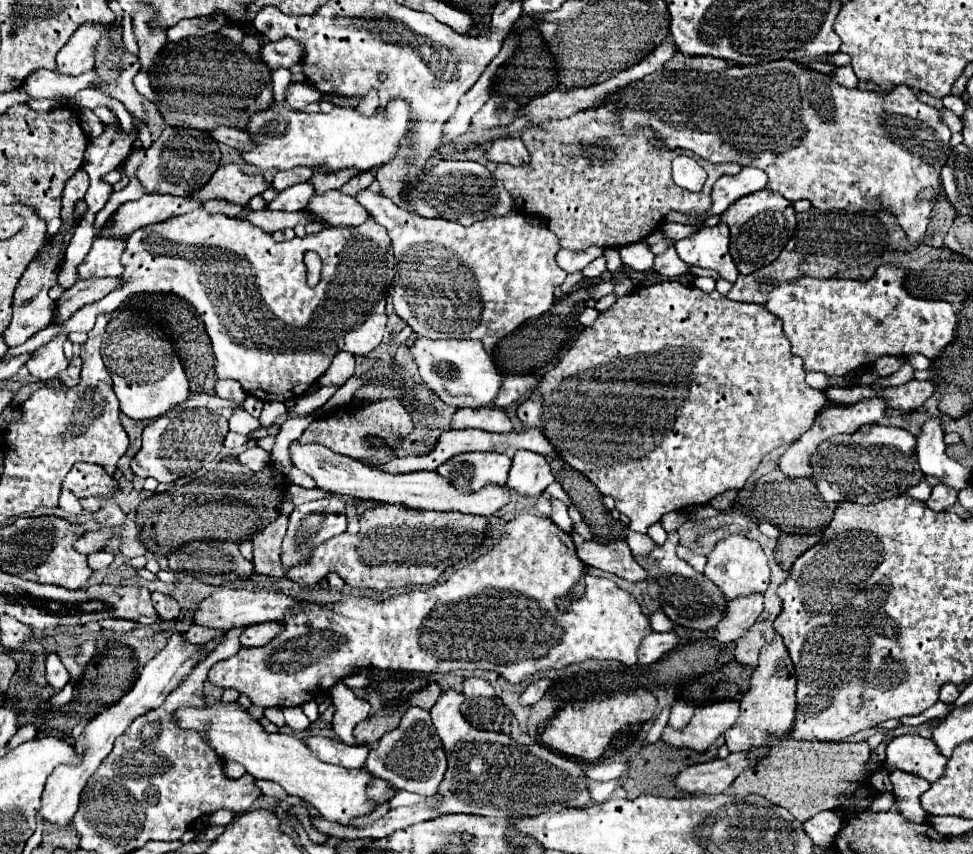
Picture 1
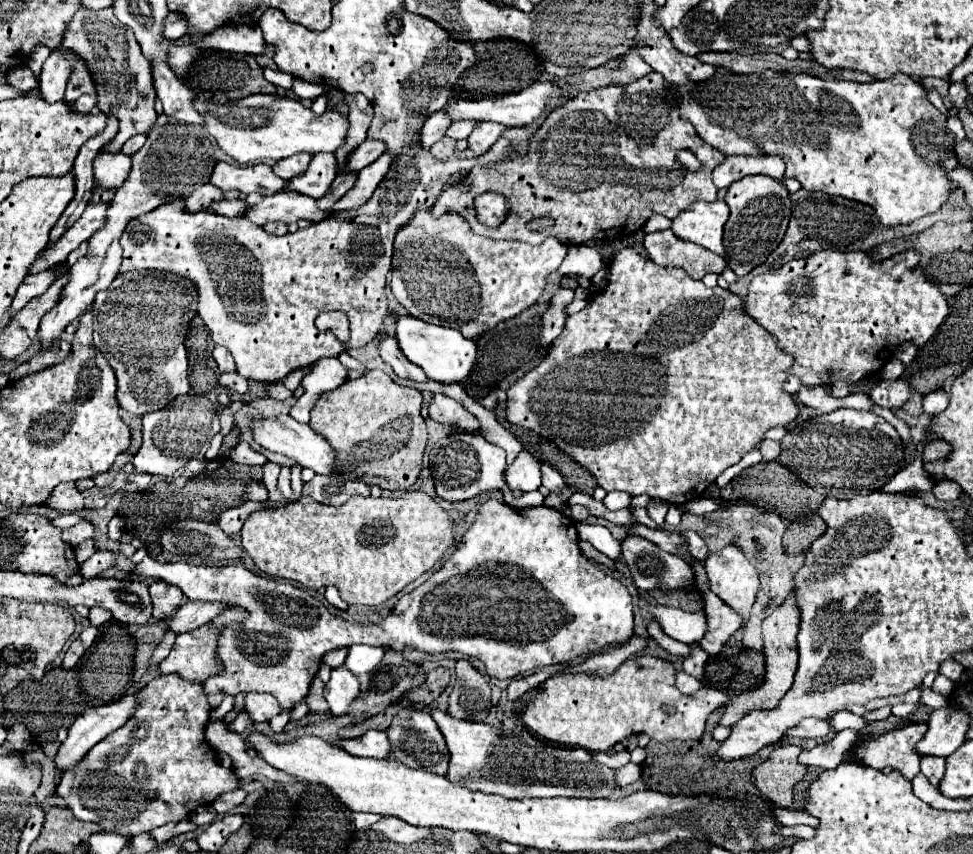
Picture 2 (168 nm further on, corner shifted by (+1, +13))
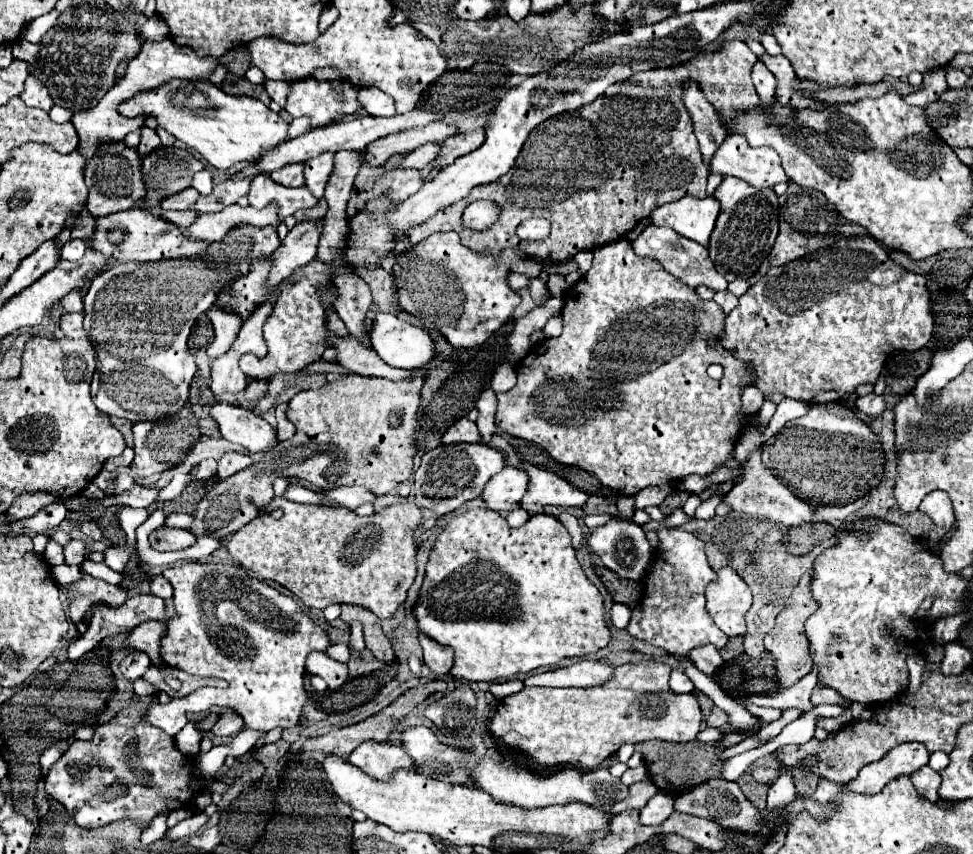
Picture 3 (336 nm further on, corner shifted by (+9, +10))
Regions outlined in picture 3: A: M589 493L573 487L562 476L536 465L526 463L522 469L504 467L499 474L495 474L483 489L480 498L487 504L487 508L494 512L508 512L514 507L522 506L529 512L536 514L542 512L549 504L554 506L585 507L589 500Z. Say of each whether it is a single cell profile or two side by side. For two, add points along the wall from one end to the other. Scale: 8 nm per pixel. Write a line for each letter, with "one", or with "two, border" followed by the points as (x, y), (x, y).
A: two, border (522, 469), (528, 476), (528, 485), (526, 492), (518, 503), (519, 505)

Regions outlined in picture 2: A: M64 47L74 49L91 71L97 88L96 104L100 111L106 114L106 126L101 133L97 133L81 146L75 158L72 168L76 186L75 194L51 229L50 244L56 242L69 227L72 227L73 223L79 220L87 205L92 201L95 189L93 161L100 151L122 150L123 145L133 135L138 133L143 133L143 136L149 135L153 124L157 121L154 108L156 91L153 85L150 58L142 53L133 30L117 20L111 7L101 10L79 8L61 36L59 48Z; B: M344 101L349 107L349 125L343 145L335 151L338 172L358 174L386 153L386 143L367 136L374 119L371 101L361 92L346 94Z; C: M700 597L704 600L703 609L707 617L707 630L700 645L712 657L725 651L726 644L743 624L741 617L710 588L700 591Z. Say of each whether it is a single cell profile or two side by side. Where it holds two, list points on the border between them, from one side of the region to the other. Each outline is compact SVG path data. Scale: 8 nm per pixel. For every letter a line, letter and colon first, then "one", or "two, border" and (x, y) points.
A: two, border (106, 114), (111, 113), (117, 119), (118, 128), (116, 135), (104, 149)
B: two, border (368, 138), (347, 159), (347, 167), (357, 172)
C: one

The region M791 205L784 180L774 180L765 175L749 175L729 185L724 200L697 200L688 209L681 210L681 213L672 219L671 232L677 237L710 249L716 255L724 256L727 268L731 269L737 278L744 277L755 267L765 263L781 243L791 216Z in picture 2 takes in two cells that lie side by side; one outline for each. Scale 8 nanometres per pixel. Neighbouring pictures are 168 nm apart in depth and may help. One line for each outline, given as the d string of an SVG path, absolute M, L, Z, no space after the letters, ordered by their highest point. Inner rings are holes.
M749 175L734 181L725 195L730 215L724 225L725 262L737 278L765 263L783 239L791 216L791 200L784 180L765 175Z
M697 200L672 219L671 232L710 249L716 255L725 256L723 233L729 215L725 200Z

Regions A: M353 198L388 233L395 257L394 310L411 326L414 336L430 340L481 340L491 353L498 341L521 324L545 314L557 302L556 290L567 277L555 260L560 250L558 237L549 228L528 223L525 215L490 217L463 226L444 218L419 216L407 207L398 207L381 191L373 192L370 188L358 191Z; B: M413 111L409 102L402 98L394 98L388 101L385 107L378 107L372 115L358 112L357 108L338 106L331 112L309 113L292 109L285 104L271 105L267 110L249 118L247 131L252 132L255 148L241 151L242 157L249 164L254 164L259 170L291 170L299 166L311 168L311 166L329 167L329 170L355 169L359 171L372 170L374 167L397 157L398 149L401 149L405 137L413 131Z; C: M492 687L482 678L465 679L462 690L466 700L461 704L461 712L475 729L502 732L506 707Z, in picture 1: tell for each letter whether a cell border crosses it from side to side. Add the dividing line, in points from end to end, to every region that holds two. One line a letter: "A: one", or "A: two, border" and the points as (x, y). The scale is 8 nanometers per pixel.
A: one
B: one
C: one

